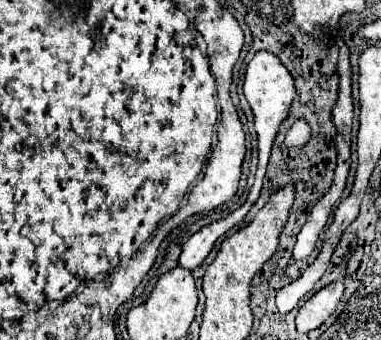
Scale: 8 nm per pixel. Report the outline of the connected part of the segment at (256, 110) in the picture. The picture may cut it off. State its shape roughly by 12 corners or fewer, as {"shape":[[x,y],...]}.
{"shape":[[269,51],[247,65],[259,167],[295,99],[293,75]]}

